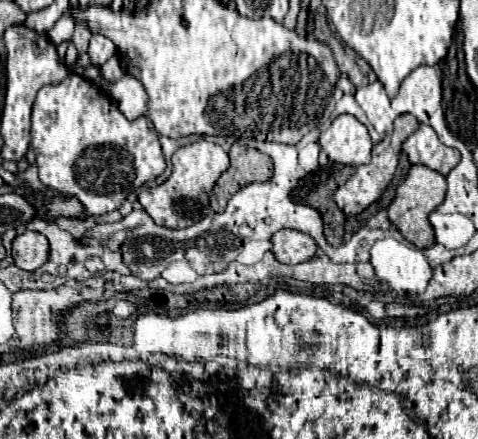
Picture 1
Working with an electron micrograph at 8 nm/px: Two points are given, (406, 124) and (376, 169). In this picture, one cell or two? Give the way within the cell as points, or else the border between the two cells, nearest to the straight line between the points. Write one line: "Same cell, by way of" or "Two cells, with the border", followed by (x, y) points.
Same cell, by way of (394, 149)

